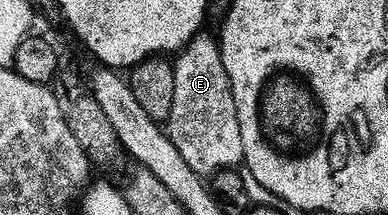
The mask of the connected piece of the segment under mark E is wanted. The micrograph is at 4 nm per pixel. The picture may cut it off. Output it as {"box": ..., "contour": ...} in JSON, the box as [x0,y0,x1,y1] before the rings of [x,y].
{"box":[167,33,244,179],"contour":[[[205,33],[199,34],[178,54],[174,67],[176,94],[173,95],[173,110],[167,122],[168,137],[185,163],[204,179],[238,168],[244,162],[244,144],[236,100],[233,99],[218,40],[207,37]]]}

